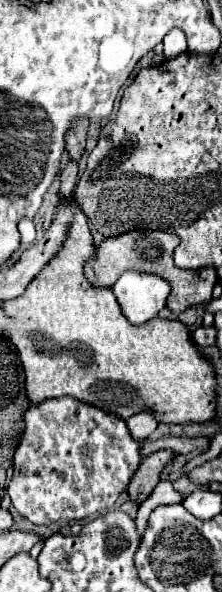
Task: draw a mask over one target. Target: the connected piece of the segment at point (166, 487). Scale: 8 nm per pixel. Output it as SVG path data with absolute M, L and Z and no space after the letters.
M161 480L156 486L152 495L144 501L138 511L135 519L137 531L139 534L143 534L146 526L148 517L153 509L159 505L169 504L181 504L184 501L184 495L180 491L176 491L172 486L172 483L167 480Z

